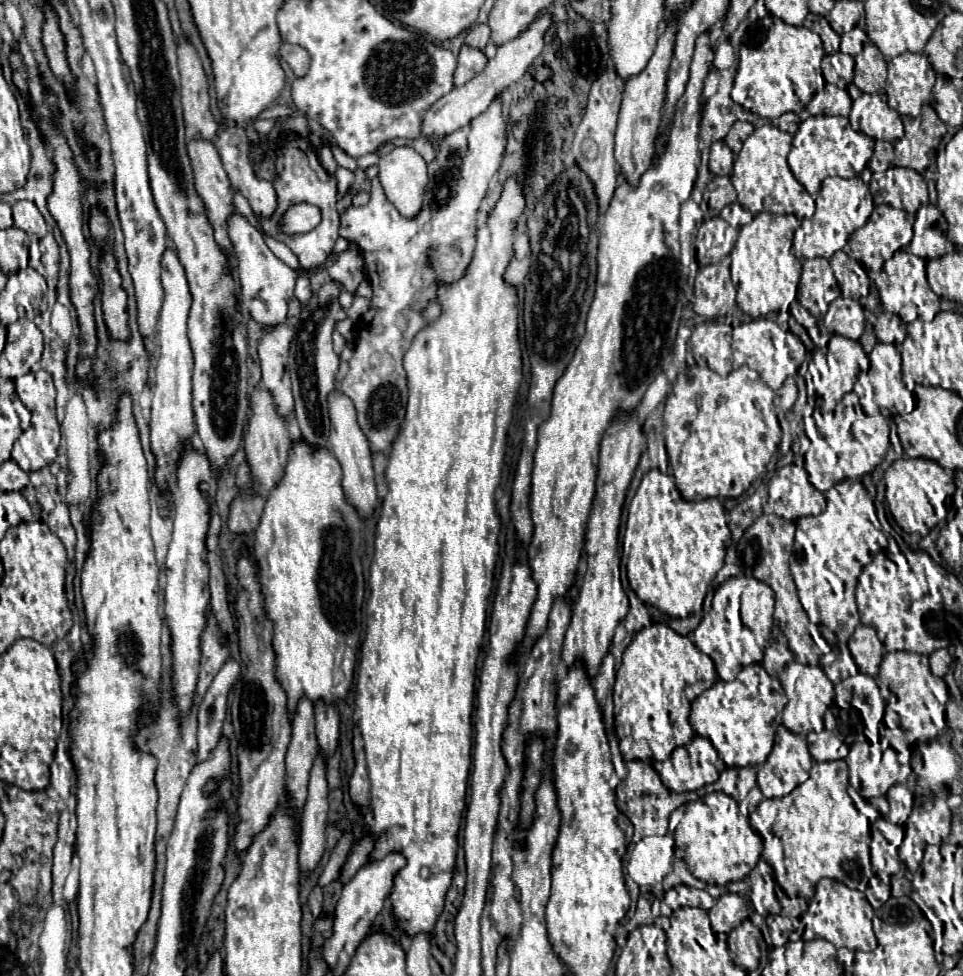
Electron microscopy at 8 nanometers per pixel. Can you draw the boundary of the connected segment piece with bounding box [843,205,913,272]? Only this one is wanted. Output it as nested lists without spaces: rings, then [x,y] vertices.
[[[877,205],[873,209],[867,225],[863,229],[857,229],[849,237],[843,251],[849,257],[853,257],[855,261],[859,261],[867,270],[879,272],[885,261],[893,257],[895,251],[899,251],[901,247],[907,247],[911,243],[911,237],[913,237],[913,225],[903,209],[893,209],[891,205]]]

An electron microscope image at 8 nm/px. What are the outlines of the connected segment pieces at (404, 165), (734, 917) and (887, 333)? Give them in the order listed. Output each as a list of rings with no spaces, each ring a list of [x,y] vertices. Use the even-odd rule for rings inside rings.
[[[395,147],[379,157],[379,181],[397,211],[405,217],[413,217],[423,203],[427,163],[413,147]]]
[[[725,893],[717,899],[713,909],[708,911],[708,916],[715,933],[729,933],[749,917],[749,909],[741,895]]]
[[[881,313],[877,317],[877,323],[875,323],[875,335],[881,343],[893,343],[893,345],[901,345],[905,335],[907,335],[907,323],[901,321],[899,315],[895,313]]]

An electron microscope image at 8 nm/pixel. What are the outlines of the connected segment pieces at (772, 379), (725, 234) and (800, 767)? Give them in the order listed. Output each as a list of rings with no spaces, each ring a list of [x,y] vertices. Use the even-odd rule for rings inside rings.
[[[763,317],[735,327],[731,347],[735,365],[747,365],[753,371],[757,371],[773,391],[777,391],[783,385],[785,377],[797,373],[808,355],[807,349],[796,335],[789,330],[782,330],[776,322]]]
[[[711,217],[703,221],[695,237],[697,261],[701,265],[719,263],[725,255],[729,255],[736,239],[737,230],[727,225],[721,217]]]
[[[779,725],[775,735],[775,747],[769,753],[763,767],[757,771],[757,785],[765,797],[785,797],[797,785],[807,781],[813,759],[807,749],[805,737],[791,733]]]

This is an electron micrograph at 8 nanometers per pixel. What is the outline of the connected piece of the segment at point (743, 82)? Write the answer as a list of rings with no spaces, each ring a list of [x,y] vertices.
[[[767,15],[749,25],[743,37],[731,99],[767,119],[777,119],[787,111],[799,113],[813,97],[817,86],[822,86],[822,90],[825,86],[821,71],[823,55],[823,43],[817,33]]]

